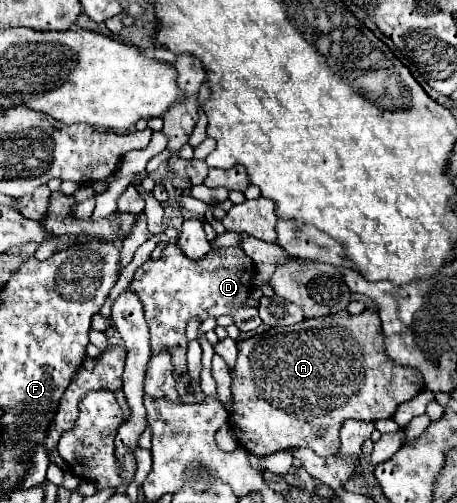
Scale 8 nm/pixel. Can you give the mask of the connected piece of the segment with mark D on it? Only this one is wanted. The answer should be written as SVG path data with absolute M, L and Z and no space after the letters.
M167 244L167 248L163 250L159 260L147 260L137 272L135 272L135 280L133 280L133 290L137 290L141 304L145 308L145 318L151 330L151 352L159 354L161 350L167 350L171 354L173 366L175 366L175 380L183 380L185 386L191 384L191 378L187 374L187 336L185 336L185 328L187 322L193 318L205 320L205 318L217 318L217 316L231 316L235 320L235 324L241 324L241 332L247 330L255 330L261 326L261 318L257 308L247 306L251 288L253 288L253 276L255 276L255 268L251 264L251 260L241 254L243 250L239 246L231 246L231 248L221 248L221 250L211 250L207 256L203 256L201 260L191 260L189 256L183 254L183 250L177 244Z

